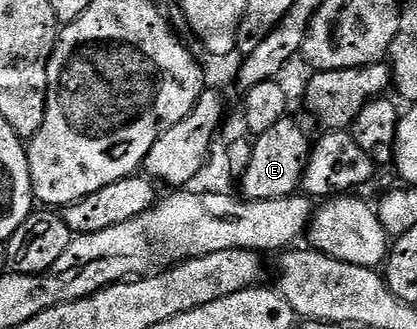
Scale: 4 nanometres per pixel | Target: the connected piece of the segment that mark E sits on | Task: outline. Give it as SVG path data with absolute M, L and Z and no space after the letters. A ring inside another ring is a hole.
M292 116L279 119L273 128L267 128L267 132L252 139L250 163L247 164L245 174L239 179L242 190L240 193L251 202L296 195L310 149L311 138L305 135L304 128Z

